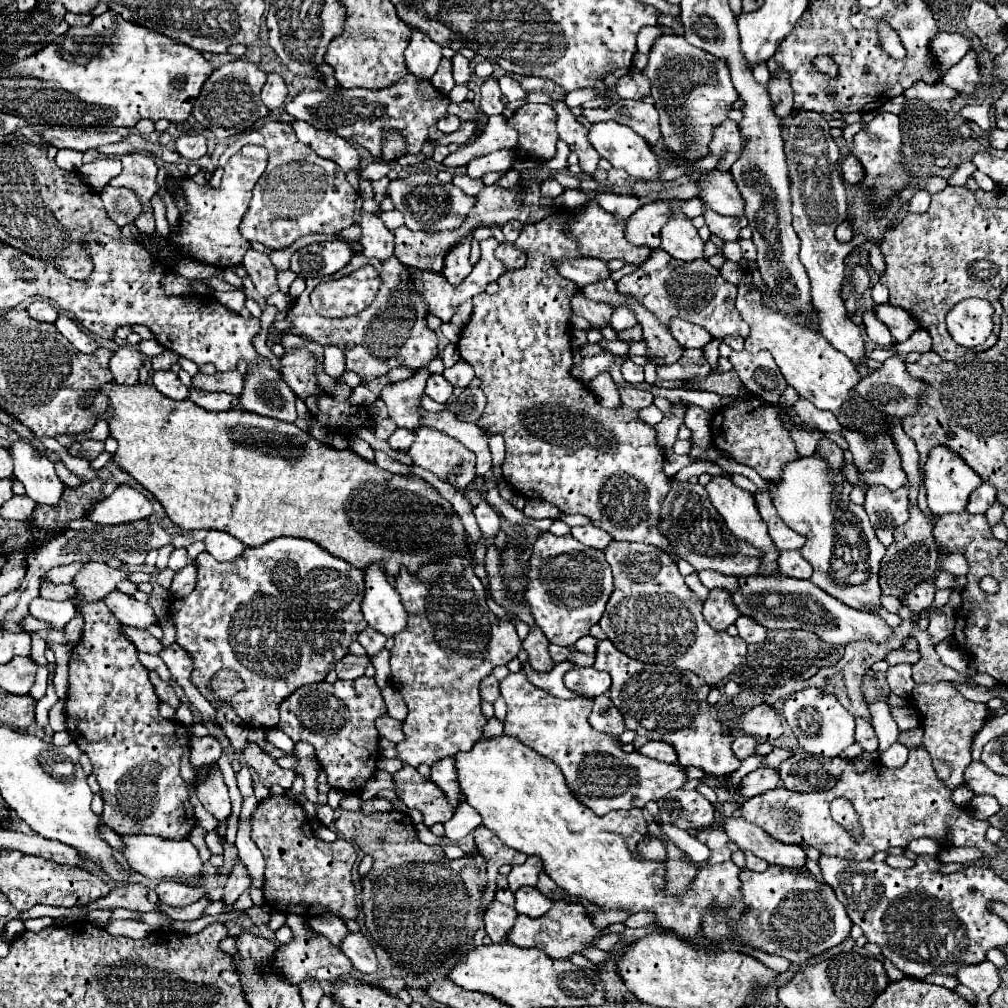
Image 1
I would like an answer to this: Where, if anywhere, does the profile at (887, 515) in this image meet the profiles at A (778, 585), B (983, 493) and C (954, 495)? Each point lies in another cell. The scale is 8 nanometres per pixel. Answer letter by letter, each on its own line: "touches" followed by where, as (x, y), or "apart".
A: apart
B: apart
C: apart

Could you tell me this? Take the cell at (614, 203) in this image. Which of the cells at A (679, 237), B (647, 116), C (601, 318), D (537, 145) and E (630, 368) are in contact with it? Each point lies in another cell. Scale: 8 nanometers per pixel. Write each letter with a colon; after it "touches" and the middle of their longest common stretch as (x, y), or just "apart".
A: apart
B: apart
C: apart
D: apart
E: apart

